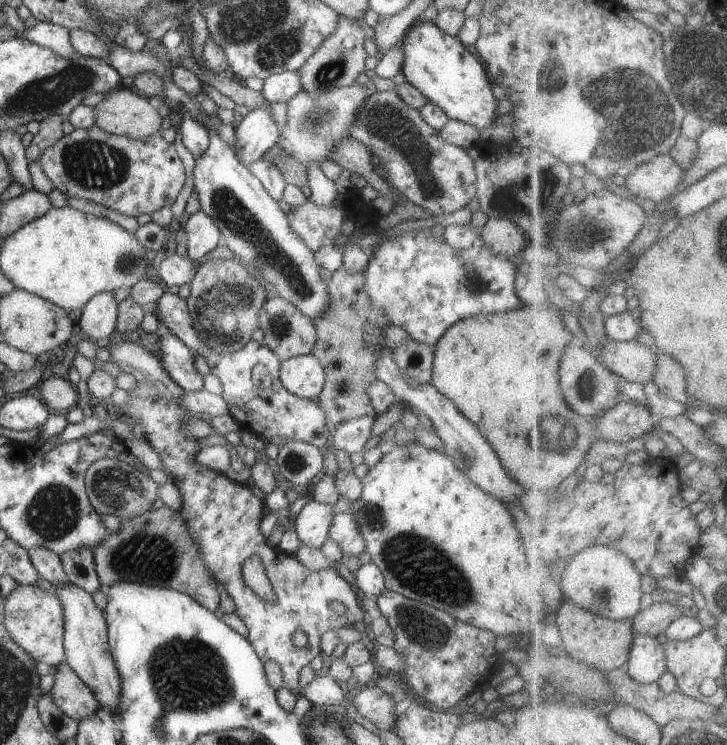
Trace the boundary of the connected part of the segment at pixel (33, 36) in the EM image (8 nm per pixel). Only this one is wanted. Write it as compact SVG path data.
M38 23L33 28L25 28L23 36L34 44L53 50L59 57L71 60L77 53L73 47L70 31L52 23Z

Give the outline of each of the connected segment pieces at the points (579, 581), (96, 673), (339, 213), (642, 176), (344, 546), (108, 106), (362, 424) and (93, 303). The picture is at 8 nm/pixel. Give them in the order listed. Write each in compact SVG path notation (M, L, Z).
M596 545L580 552L564 568L564 580L562 580L562 598L556 598L558 602L572 601L580 604L586 610L609 619L620 620L635 618L643 610L645 590L643 587L644 575L637 564L623 551L611 546Z
M72 581L52 588L64 609L65 663L90 687L102 707L115 711L120 698L121 678L109 651L104 611L94 602L88 591Z
M306 200L304 204L295 207L287 214L291 231L303 240L303 243L315 254L324 247L334 246L334 240L340 236L342 222L344 222L344 209L336 205L319 205Z
M671 154L660 155L652 162L641 164L626 179L626 187L638 199L653 200L658 204L676 194L684 177L685 169Z
M353 512L336 514L329 528L329 536L348 556L358 557L365 551L365 540L361 536Z
M124 84L94 107L95 125L104 132L141 139L162 133L162 117L146 96Z
M366 415L356 417L339 424L335 430L330 433L330 442L332 448L336 450L345 450L352 454L353 452L362 452L366 446L368 438L372 436L375 416Z
M100 293L92 297L77 321L77 332L96 344L104 344L116 335L118 305L114 293Z

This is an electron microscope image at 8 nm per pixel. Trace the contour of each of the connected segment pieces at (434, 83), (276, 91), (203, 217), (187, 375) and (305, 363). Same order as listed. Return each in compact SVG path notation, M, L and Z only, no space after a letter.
M432 20L416 21L407 30L402 42L401 52L404 60L401 71L404 73L406 82L418 88L429 102L441 108L449 119L471 124L480 130L493 126L493 121L497 118L496 105L500 93L489 81L485 66L478 62L476 55L471 54L457 37L447 35Z
M284 71L263 80L262 96L268 103L289 102L301 92L301 80L296 71Z
M202 210L191 214L182 227L187 236L187 256L193 261L203 260L222 243L221 232L214 219Z
M174 333L160 337L161 362L169 377L186 393L203 388L203 376L194 365L194 355Z
M311 354L281 361L279 377L288 392L313 401L317 400L326 380L324 367Z

